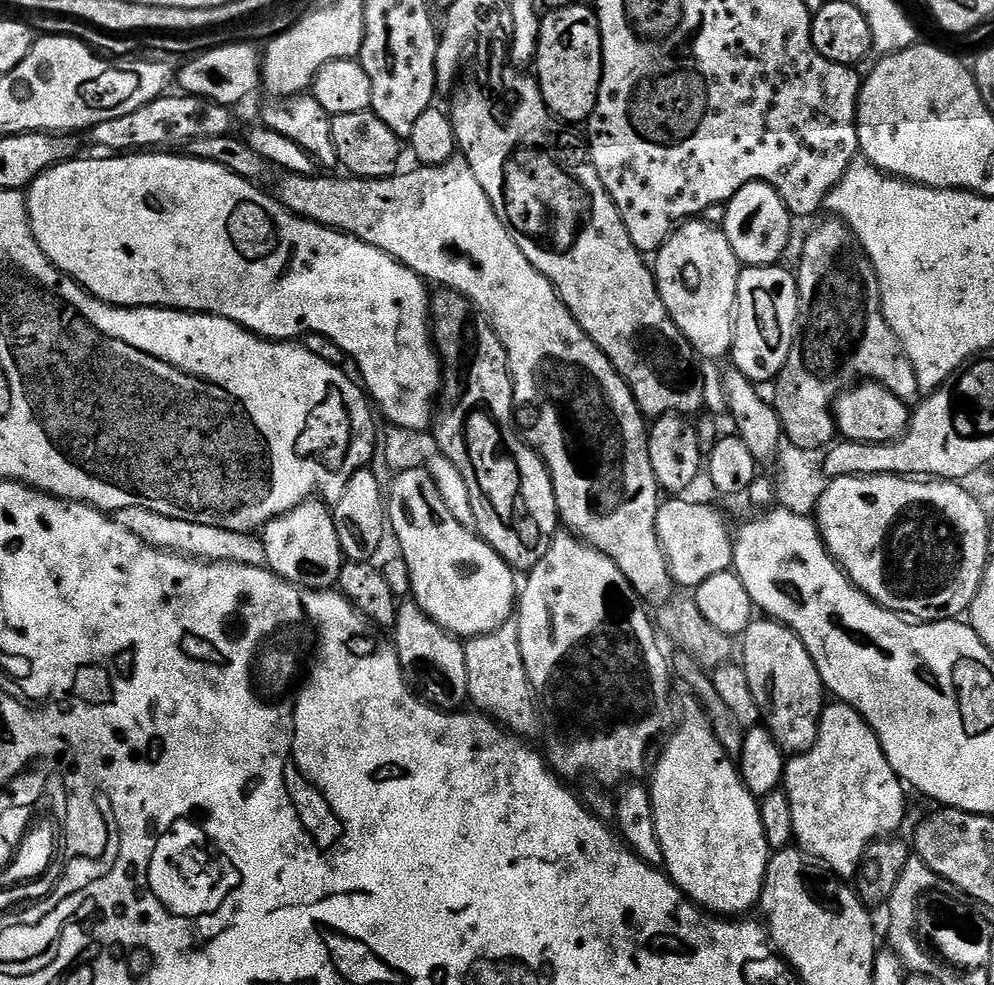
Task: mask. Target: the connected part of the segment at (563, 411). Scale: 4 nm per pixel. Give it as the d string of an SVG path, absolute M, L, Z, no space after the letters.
M457 154L438 166L430 166L429 168L420 166L415 170L417 172L408 172L405 176L393 174L378 180L365 180L363 178L339 180L338 177L332 176L336 174L317 174L314 176L284 174L281 175L281 180L276 184L274 196L283 208L287 208L295 216L301 216L304 220L313 220L324 228L333 228L335 232L345 232L347 236L358 238L362 242L390 254L399 264L405 264L410 270L417 272L421 280L431 282L433 285L435 285L434 283L440 284L436 286L447 286L451 291L459 292L464 299L472 301L473 305L483 313L488 323L496 331L496 337L500 339L508 355L508 373L512 376L512 407L516 417L516 427L519 435L526 441L527 447L538 453L548 468L554 486L554 498L558 506L561 525L571 535L577 536L585 544L597 548L599 552L611 558L618 566L618 570L622 570L622 574L626 574L630 586L634 586L634 590L645 601L651 602L651 600L656 600L659 596L664 595L667 597L673 591L671 588L674 588L674 581L656 529L658 510L662 503L662 489L659 482L656 481L654 466L650 466L649 425L646 423L644 413L636 404L635 398L632 397L628 383L620 377L618 370L610 362L610 358L606 358L606 354L602 354L600 347L584 333L582 326L578 326L578 322L562 302L562 298L557 294L554 285L542 273L534 270L534 266L530 266L526 254L522 254L522 250L518 250L514 238L506 230L506 226L500 221L498 214L494 214L494 206L490 206L490 198L486 198L486 190L482 190L482 186L478 186L478 178L474 178L474 174L468 168L466 158Z

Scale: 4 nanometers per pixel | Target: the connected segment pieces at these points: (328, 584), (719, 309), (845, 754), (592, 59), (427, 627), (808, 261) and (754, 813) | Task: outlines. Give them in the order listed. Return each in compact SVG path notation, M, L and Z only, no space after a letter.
M309 498L294 510L275 516L262 529L266 546L267 567L283 580L302 588L328 590L340 579L340 571L346 563L338 546L338 530L334 526L332 508L323 499Z
M693 218L673 232L655 253L654 260L654 275L662 302L697 355L703 359L727 357L732 351L742 265L723 228L710 226L702 218Z
M832 702L825 707L824 713L820 715L820 725L818 726L818 738L814 742L814 746L806 752L793 755L787 761L784 770L783 791L788 793L790 798L790 806L794 810L794 834L796 835L795 843L799 845L803 851L809 856L820 861L821 864L832 869L835 875L841 878L852 878L856 875L856 868L860 865L860 859L868 845L874 840L887 837L889 834L896 834L900 828L900 823L904 820L904 792L905 785L899 776L890 766L890 762L886 758L886 754L880 745L880 739L876 736L876 731L869 726L862 718L862 714L858 714L858 710L851 708L849 704L841 704Z
M580 2L545 11L540 22L534 75L553 117L568 124L583 125L598 102L603 73L602 38L595 11Z
M414 602L401 603L396 610L396 623L394 625L394 643L396 653L400 659L400 665L404 667L405 673L413 677L420 676L419 691L426 697L427 703L433 708L441 710L460 710L469 703L468 683L466 682L466 650L464 649L465 641L461 637L453 636L438 622L434 622L421 608Z
M827 218L808 237L804 240L804 249L800 252L800 269L795 269L796 289L800 295L800 317L796 323L796 337L792 343L790 354L786 358L786 362L782 366L779 376L774 381L776 387L776 400L774 399L774 407L780 425L784 427L784 434L787 443L793 444L795 447L804 448L820 448L827 449L833 443L834 437L837 435L836 417L834 415L834 405L837 396L841 392L847 392L849 388L861 382L875 382L884 388L888 388L896 395L903 404L912 406L921 399L922 393L918 386L918 374L914 372L914 366L910 362L910 358L906 354L906 350L902 346L902 342L898 342L898 338L894 334L894 330L890 330L890 326L884 317L882 310L882 302L880 301L880 287L878 286L878 278L874 266L869 262L868 255L864 253L864 249L860 247L856 241L856 235L852 233L851 228L839 218Z
M688 698L685 702L680 725L669 738L660 761L657 764L655 761L651 776L654 822L658 830L658 842L662 842L666 875L692 903L715 915L740 918L751 913L748 911L759 905L770 859L766 830L762 828L760 800L744 785L737 761L728 756L726 750L722 750L722 742L715 737L712 724L700 707L699 700Z

